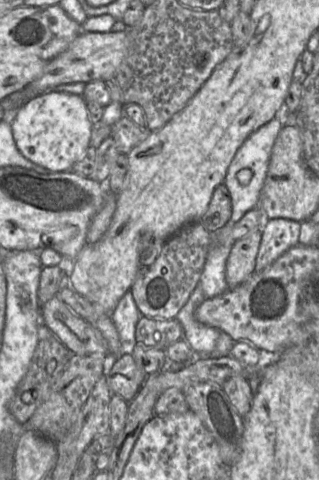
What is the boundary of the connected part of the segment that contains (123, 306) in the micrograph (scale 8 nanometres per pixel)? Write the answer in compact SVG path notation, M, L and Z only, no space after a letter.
M130 291L119 300L110 315L119 334L121 343L135 346L137 344L135 330L141 314Z

